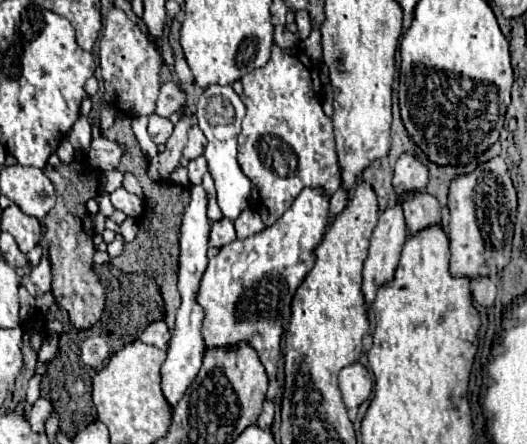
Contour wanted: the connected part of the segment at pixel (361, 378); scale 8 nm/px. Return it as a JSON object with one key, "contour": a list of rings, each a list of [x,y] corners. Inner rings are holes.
{"contour":[[[360,363],[344,367],[338,375],[338,383],[342,391],[342,403],[346,405],[346,409],[360,407],[372,393],[370,371]]]}

